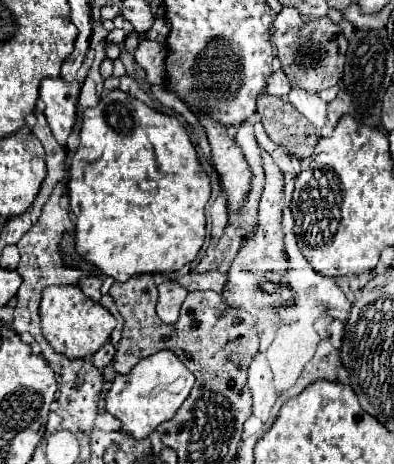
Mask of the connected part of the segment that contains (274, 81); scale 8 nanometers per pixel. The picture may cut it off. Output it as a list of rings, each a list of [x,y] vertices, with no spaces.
[[[273,71],[269,77],[267,77],[267,87],[265,87],[265,93],[269,95],[277,95],[277,97],[287,97],[291,89],[291,83],[287,79],[287,75],[283,71]]]

